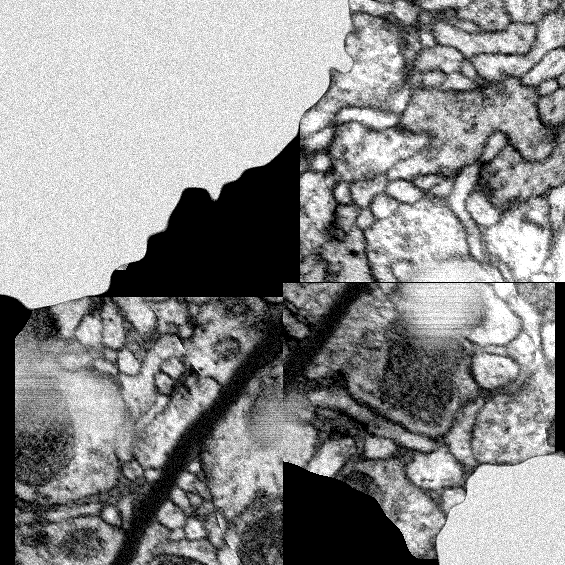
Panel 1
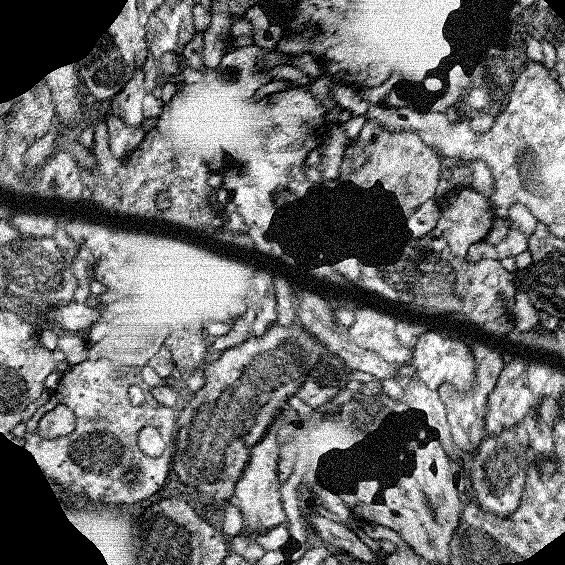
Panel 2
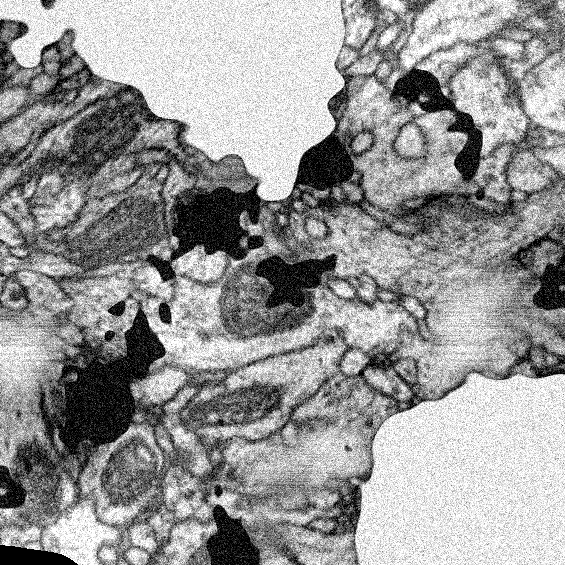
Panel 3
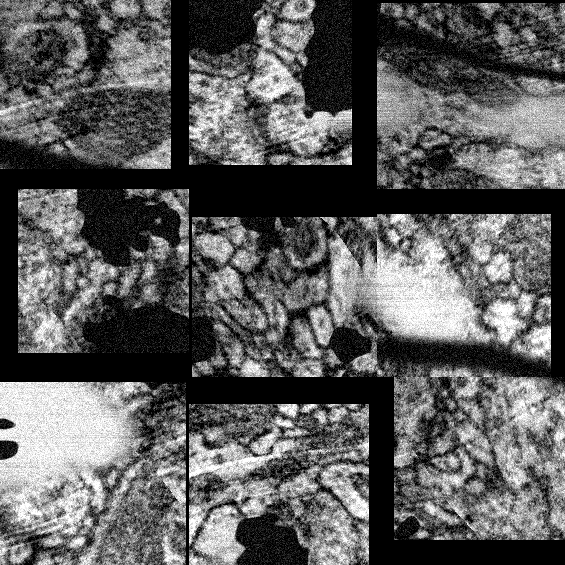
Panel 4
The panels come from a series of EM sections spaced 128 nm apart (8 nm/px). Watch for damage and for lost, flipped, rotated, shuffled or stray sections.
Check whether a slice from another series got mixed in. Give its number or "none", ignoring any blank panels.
4

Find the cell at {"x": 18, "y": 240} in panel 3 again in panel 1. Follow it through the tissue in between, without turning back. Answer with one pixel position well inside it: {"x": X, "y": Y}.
{"x": 334, "y": 452}

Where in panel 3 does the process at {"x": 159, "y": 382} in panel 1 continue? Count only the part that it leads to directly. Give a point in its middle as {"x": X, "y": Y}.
{"x": 463, "y": 13}

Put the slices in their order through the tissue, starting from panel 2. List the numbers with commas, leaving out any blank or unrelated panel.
2, 3, 1

